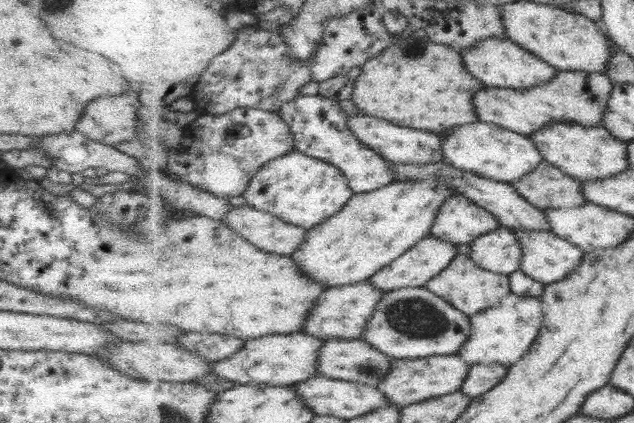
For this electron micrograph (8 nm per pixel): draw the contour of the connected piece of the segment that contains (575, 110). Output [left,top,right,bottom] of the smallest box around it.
[475,70,614,136]

